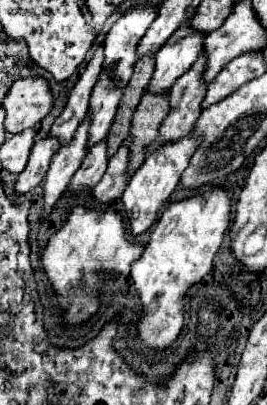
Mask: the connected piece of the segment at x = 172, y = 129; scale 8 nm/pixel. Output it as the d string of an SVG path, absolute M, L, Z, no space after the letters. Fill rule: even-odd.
M205 50L199 52L195 64L185 72L177 82L171 86L171 110L159 128L157 144L165 144L189 134L201 116L203 108L201 102L205 98L209 82L203 80L207 68L207 54Z

